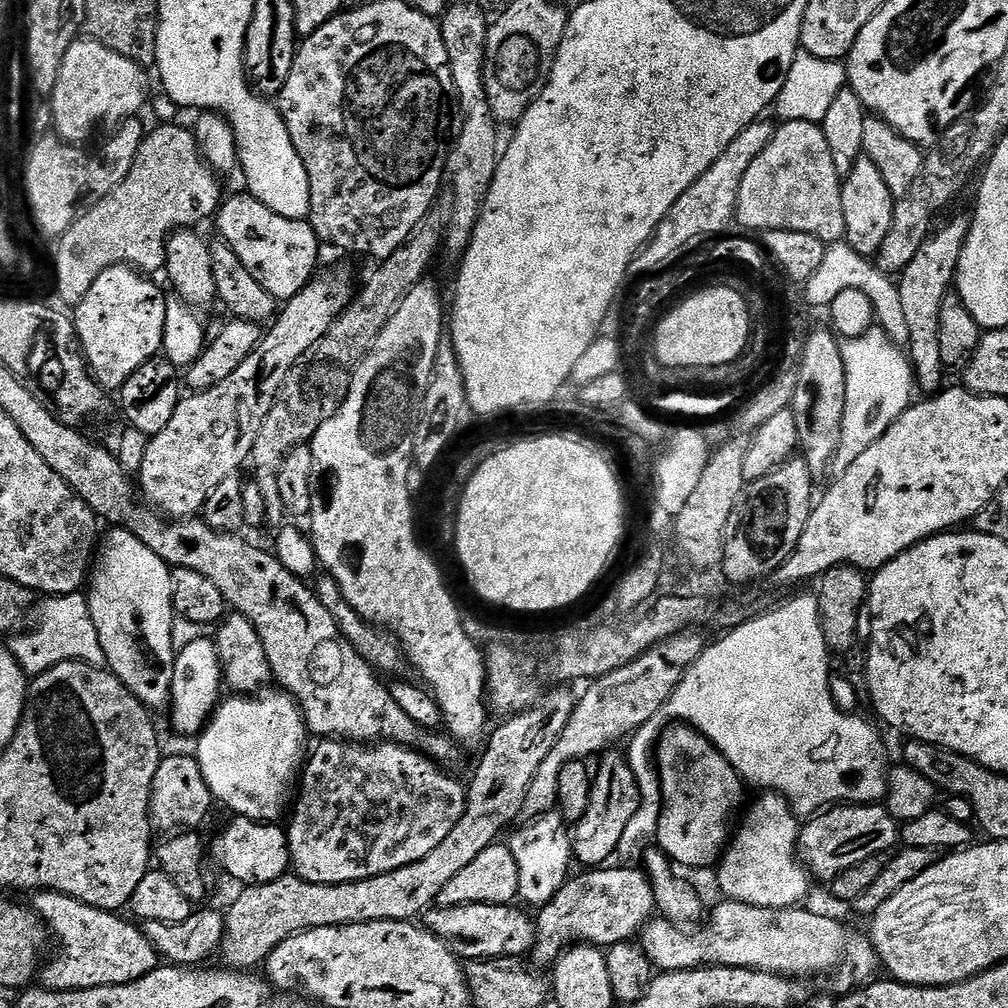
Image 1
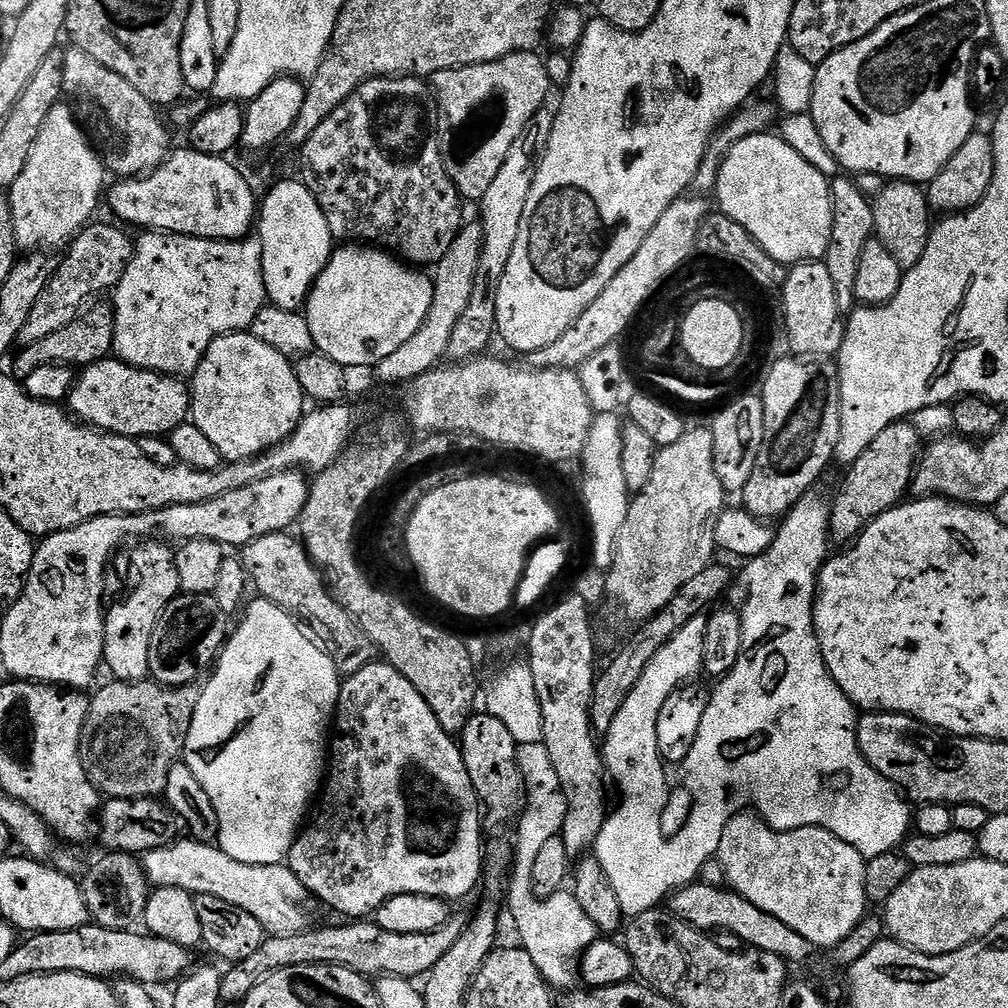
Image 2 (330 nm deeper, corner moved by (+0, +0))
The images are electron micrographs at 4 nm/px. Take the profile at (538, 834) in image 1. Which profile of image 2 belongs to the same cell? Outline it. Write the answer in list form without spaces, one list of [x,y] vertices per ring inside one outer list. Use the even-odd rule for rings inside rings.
[[[543,742],[528,743],[521,743],[516,750],[516,765],[520,767],[526,803],[523,805],[524,817],[514,835],[514,865],[506,886],[506,912],[516,923],[519,943],[528,951],[530,958],[534,958],[534,966],[538,966],[544,979],[553,989],[568,990],[578,980],[578,958],[597,940],[598,933],[586,910],[578,906],[578,898],[571,890],[561,890],[541,898],[532,885],[534,861],[538,859],[538,853],[547,840],[560,835],[566,822],[566,794],[558,782],[558,774],[554,774],[554,762],[550,762],[546,746]]]

